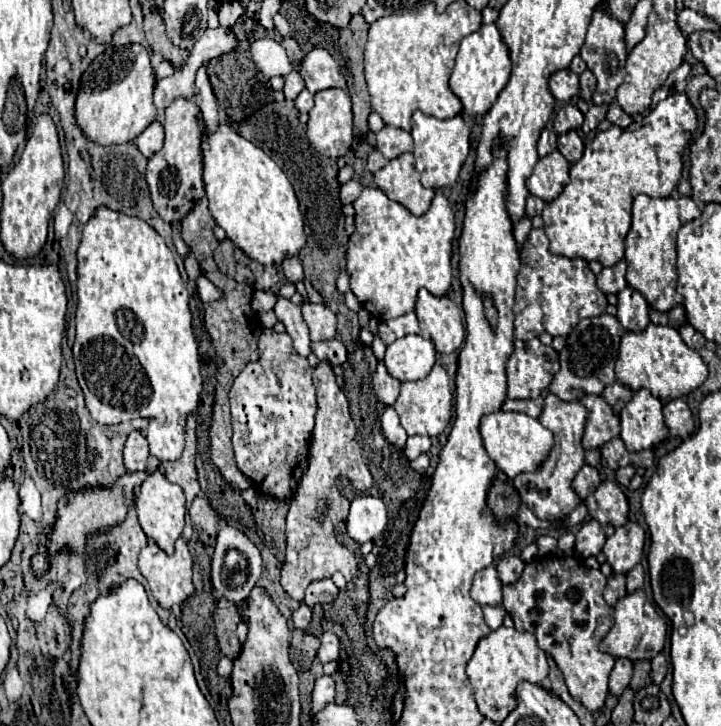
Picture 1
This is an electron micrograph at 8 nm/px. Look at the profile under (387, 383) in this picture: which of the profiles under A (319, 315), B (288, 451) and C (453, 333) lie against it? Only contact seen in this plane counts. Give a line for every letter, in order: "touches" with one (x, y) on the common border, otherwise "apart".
A: apart
B: apart
C: apart

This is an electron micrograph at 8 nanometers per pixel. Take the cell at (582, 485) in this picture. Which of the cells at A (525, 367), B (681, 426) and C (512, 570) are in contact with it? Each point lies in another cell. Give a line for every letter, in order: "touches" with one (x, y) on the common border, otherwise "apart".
A: apart
B: apart
C: apart

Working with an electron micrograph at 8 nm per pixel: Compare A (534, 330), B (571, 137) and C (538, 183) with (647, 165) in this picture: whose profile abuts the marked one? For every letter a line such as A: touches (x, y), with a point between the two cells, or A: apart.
A: touches (559, 253)
B: touches (581, 157)
C: touches (562, 188)

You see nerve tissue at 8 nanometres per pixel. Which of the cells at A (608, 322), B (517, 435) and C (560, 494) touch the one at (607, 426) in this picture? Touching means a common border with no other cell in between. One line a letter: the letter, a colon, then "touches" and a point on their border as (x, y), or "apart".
A: touches (590, 394)
B: apart
C: touches (585, 424)

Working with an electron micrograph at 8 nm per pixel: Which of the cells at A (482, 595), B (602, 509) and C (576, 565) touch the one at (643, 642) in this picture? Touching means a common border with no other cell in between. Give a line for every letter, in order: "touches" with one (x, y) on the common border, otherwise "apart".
A: apart
B: apart
C: touches (605, 635)

